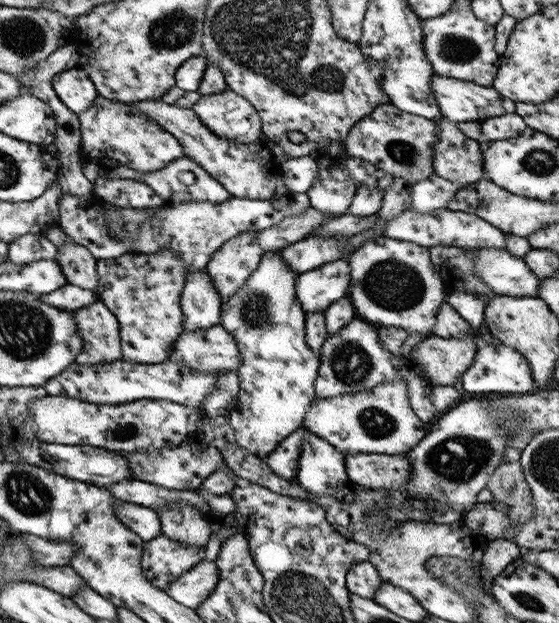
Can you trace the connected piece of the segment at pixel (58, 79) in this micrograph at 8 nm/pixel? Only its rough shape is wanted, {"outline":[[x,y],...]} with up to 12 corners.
{"outline":[[77,68],[56,73],[52,90],[76,116],[97,94]]}

